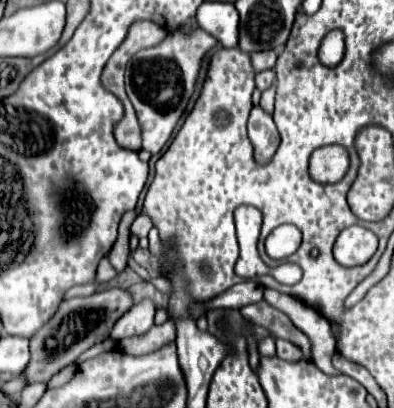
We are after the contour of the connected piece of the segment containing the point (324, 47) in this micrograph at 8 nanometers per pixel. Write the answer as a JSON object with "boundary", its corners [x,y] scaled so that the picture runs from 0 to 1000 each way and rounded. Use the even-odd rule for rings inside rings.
{"boundary":[[[840,76],[810,120],[810,145],[815,154],[825,154],[830,164],[850,164],[865,145],[871,145],[871,125],[876,125],[876,105],[871,105],[871,81],[865,76]]]}

